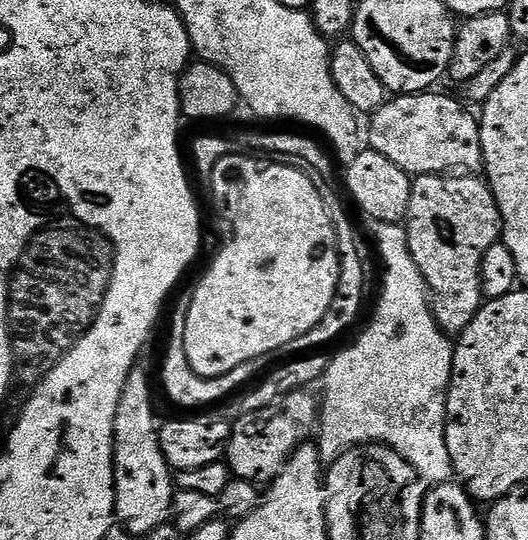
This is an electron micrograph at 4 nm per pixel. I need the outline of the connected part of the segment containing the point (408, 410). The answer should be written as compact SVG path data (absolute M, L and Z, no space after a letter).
M375 223L374 227L374 240L378 243L378 252L382 255L382 264L386 267L386 277L382 280L382 297L378 300L378 309L374 312L374 317L370 320L370 325L367 326L366 329L363 330L362 333L358 336L358 341L355 342L351 348L346 348L342 353L337 357L336 355L331 359L330 365L326 367L326 374L322 377L320 384L321 387L326 387L323 390L322 396L320 392L320 427L316 432L316 443L318 446L318 453L322 455L322 463L323 465L329 466L334 463L334 459L337 458L340 454L344 454L350 448L355 448L357 444L387 444L389 448L392 450L396 450L396 454L400 454L404 457L404 459L409 462L410 465L416 470L416 474L418 477L422 479L423 484L427 486L433 486L435 484L445 484L447 481L454 476L454 467L452 466L452 462L450 461L450 455L448 454L448 442L446 441L446 391L450 389L450 375L452 374L452 370L454 369L454 344L452 343L451 337L447 335L447 333L443 332L442 327L436 322L436 318L434 317L434 313L430 307L430 294L426 286L426 280L420 274L420 270L416 266L416 258L412 258L412 250L408 246L408 238L406 237L406 229L402 224L380 224Z

